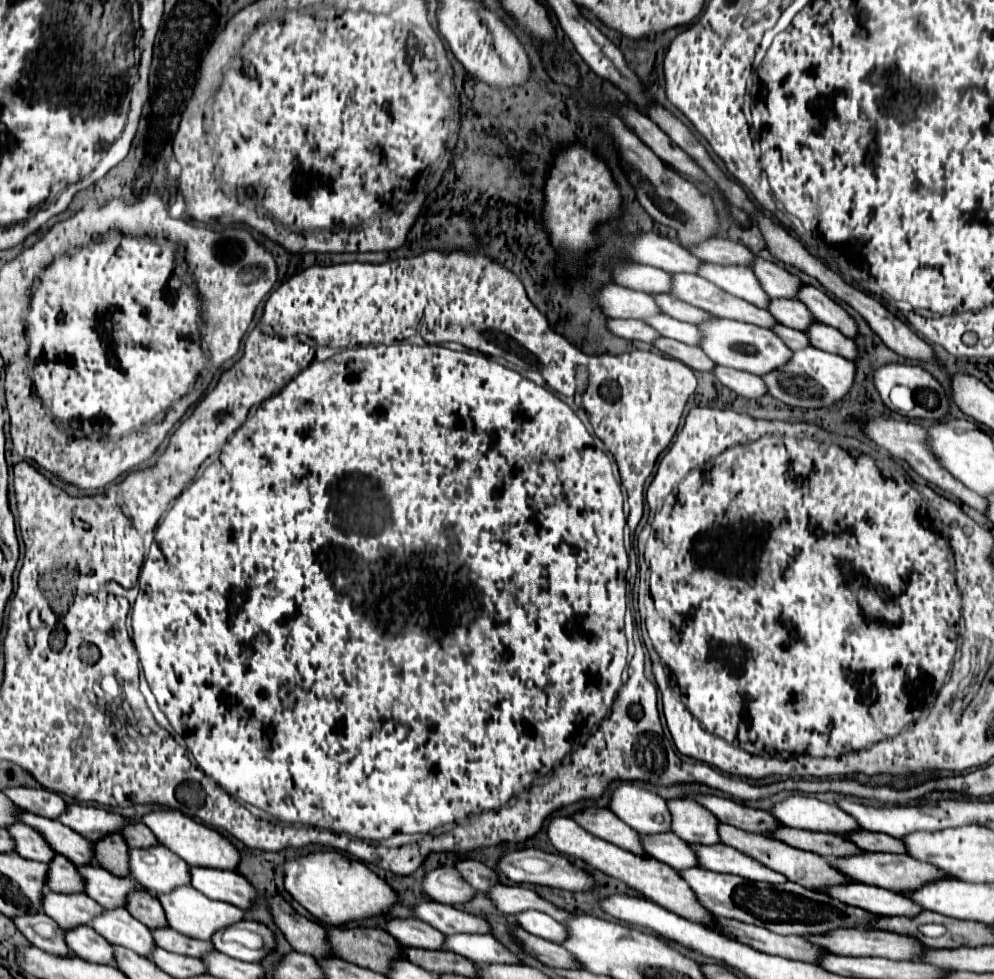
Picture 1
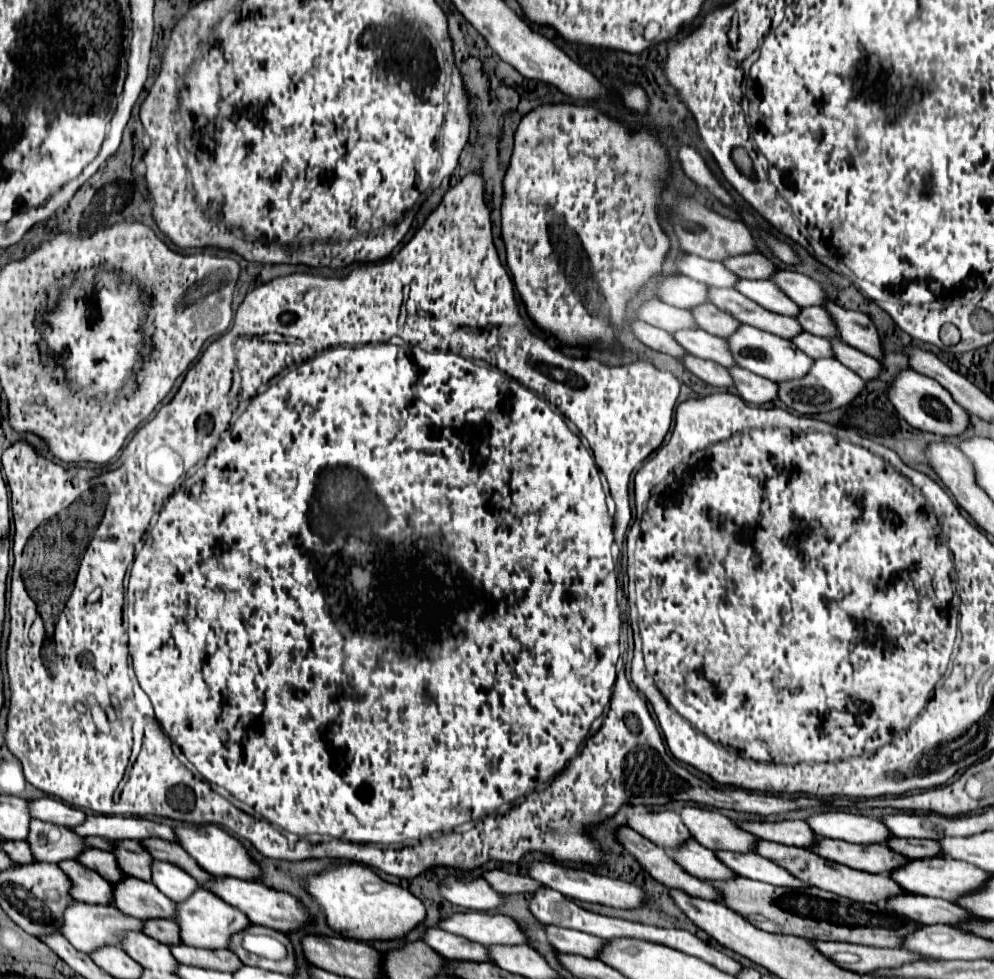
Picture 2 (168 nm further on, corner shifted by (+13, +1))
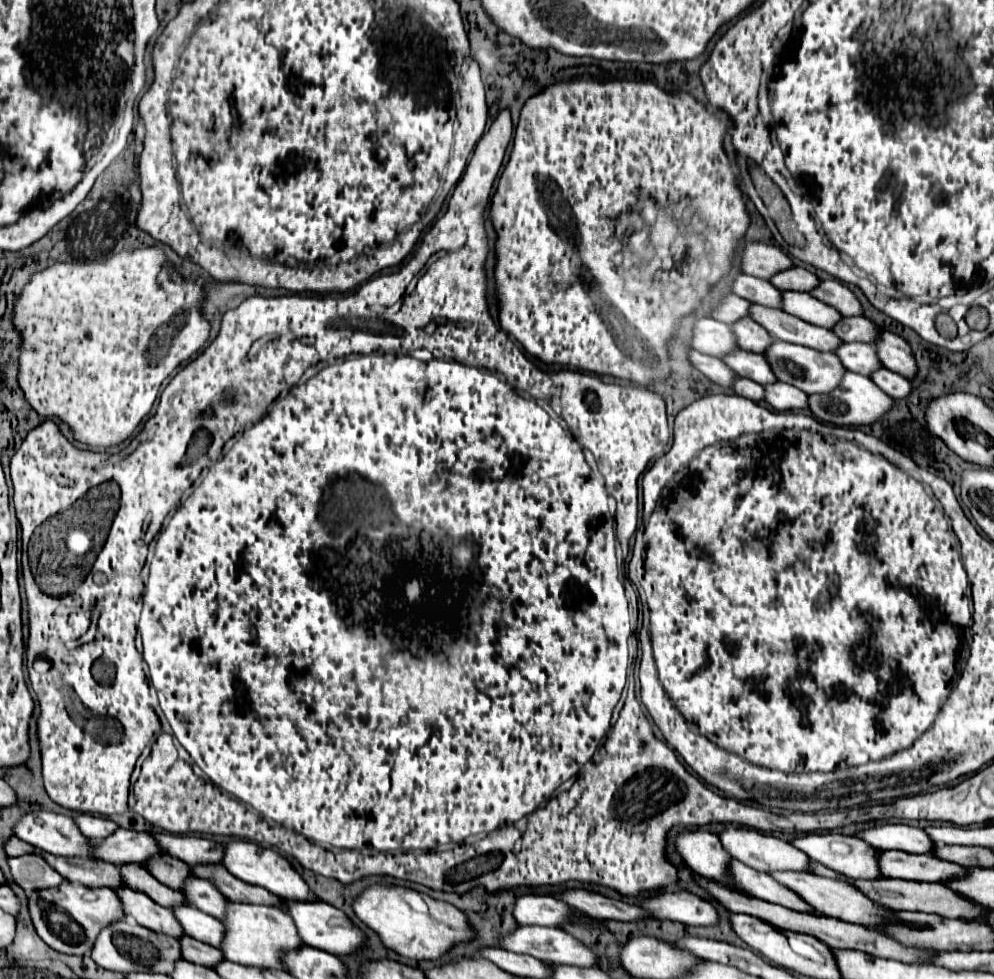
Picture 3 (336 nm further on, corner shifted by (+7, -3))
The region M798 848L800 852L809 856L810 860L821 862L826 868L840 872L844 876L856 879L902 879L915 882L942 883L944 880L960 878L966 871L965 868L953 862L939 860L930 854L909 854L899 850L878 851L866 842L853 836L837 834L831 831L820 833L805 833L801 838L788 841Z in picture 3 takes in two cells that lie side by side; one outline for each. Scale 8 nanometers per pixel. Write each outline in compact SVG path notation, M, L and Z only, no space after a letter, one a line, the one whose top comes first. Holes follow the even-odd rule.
M820 831L820 833L805 833L801 838L795 838L788 842L798 848L800 852L809 856L810 860L821 862L826 868L840 872L849 878L876 879L880 877L876 861L878 850L853 836L844 836L831 831Z
M899 850L876 852L880 877L915 882L942 883L944 880L960 878L965 868L953 862L939 860L930 854L909 854Z

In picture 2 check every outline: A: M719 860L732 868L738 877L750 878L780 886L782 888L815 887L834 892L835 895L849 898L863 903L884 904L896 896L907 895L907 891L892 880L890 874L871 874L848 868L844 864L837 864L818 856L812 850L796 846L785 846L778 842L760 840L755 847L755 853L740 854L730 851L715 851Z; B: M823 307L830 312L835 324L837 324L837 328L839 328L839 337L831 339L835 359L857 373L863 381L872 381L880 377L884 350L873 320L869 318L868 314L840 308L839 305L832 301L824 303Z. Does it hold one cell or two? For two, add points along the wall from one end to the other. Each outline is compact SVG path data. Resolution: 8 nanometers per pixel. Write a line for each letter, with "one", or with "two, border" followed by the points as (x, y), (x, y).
A: two, border (755, 853), (778, 863), (809, 886)
B: two, border (839, 336), (851, 346), (880, 361)

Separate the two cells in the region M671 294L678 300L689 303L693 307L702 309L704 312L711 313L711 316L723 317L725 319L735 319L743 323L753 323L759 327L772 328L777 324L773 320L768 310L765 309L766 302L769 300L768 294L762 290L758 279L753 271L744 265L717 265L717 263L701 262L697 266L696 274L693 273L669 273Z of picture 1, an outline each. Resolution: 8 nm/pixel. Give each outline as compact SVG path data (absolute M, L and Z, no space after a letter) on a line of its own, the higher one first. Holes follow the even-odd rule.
M701 262L696 274L717 288L758 308L765 308L768 294L762 290L753 271L744 265L717 265Z
M669 273L671 294L711 316L772 328L777 324L768 310L734 297L693 273Z

